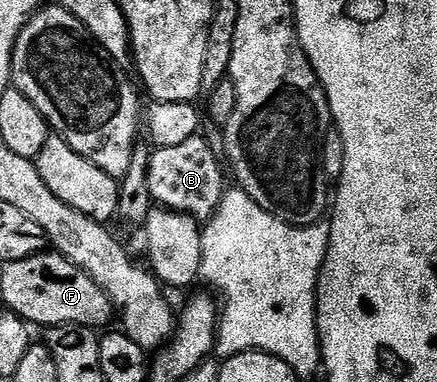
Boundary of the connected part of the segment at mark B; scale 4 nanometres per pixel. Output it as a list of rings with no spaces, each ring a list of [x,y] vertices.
[[[204,137],[182,141],[180,145],[158,147],[158,151],[154,150],[149,157],[147,185],[154,204],[158,208],[166,207],[169,211],[154,209],[145,218],[143,230],[145,255],[149,258],[147,267],[158,283],[166,288],[189,287],[193,282],[198,282],[201,273],[202,224],[193,219],[210,219],[217,212],[219,201],[225,196],[227,184],[221,172],[222,160]]]

